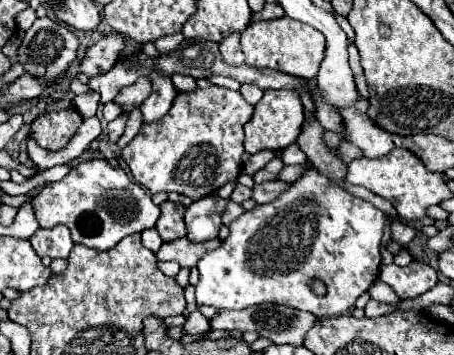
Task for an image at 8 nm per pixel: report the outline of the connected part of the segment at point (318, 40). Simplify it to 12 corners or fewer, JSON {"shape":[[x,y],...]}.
{"shape":[[283,16],[249,24],[249,66],[317,76],[325,38]]}

